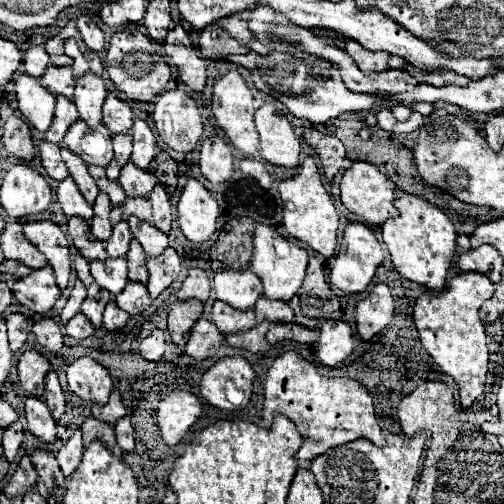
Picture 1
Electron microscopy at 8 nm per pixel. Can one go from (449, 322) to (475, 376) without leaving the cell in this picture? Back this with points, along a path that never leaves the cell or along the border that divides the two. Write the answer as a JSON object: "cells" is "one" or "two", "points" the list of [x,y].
{"cells":"one","points":[[462,349]]}

